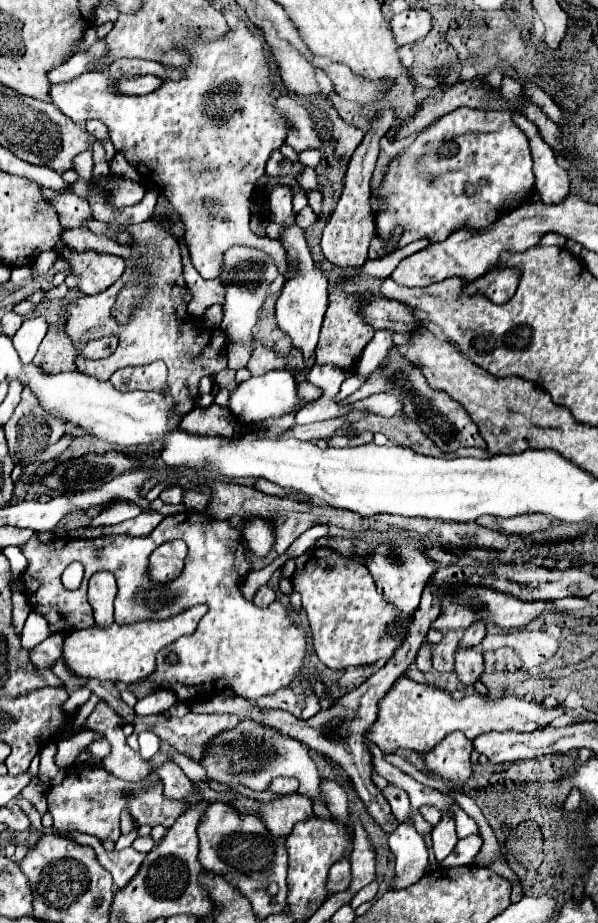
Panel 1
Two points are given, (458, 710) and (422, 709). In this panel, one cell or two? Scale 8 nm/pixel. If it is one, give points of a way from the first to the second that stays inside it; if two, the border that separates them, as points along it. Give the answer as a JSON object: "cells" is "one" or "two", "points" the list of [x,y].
{"cells":"one","points":[[439,699]]}

